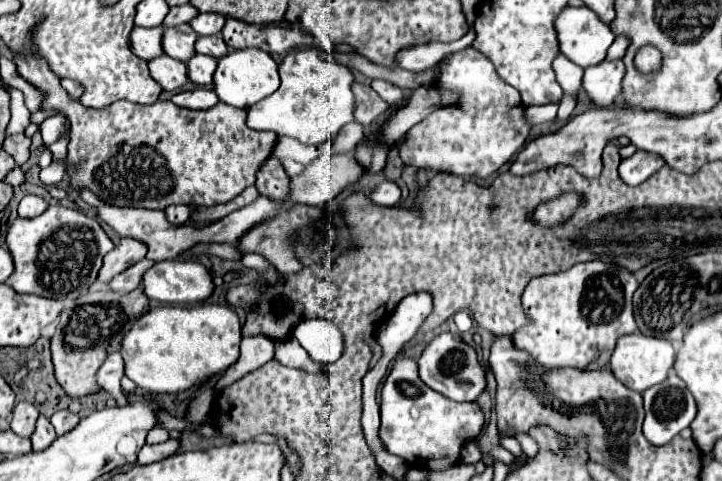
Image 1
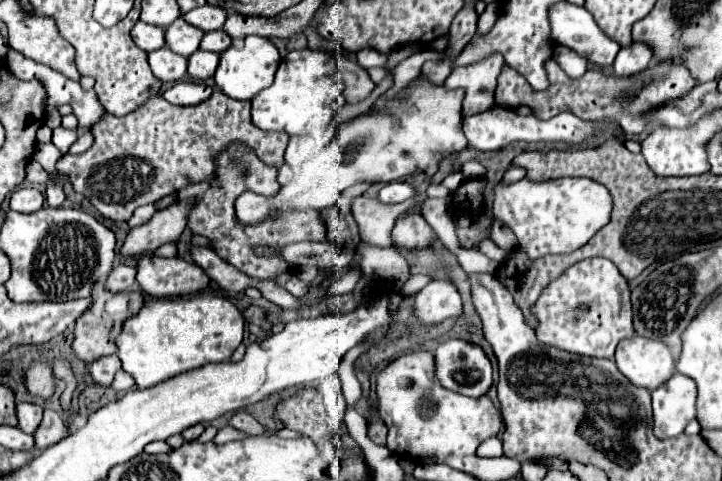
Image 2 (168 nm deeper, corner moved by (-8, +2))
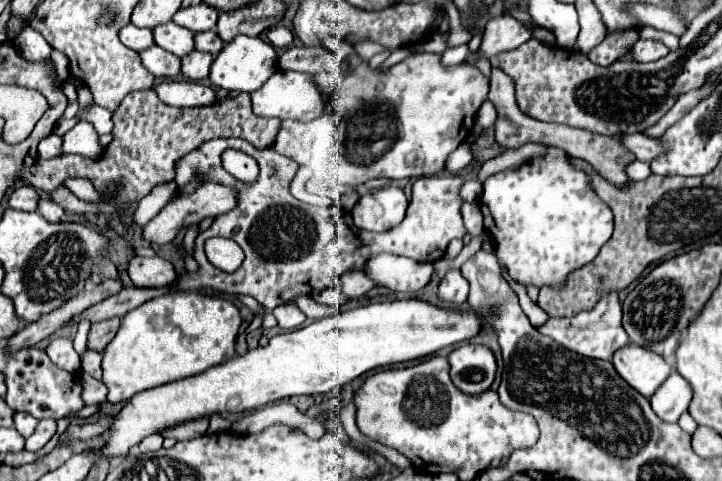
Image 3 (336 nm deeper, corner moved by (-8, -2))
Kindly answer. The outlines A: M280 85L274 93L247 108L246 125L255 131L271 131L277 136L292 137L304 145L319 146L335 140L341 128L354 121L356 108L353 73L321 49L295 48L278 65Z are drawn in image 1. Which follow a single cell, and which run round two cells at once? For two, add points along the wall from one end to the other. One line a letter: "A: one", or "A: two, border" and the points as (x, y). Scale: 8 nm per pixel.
A: one

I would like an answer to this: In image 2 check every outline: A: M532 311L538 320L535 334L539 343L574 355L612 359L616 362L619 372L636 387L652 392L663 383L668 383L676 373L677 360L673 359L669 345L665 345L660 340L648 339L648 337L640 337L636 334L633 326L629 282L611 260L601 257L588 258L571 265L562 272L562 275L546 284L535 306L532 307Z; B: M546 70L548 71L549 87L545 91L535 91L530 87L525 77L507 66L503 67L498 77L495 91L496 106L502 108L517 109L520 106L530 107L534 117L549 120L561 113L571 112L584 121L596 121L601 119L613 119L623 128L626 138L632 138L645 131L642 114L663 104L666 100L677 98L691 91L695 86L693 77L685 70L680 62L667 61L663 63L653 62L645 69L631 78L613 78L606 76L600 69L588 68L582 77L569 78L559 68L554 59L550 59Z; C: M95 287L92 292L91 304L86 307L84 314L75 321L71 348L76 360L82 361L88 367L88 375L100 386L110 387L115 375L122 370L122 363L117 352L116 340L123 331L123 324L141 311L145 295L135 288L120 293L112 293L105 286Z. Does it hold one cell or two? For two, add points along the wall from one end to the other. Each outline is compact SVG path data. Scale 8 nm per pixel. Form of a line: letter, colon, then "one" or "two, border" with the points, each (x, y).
A: two, border (636, 334), (623, 338), (616, 345), (614, 359)
B: one
C: two, border (115, 354), (100, 356), (88, 367)

